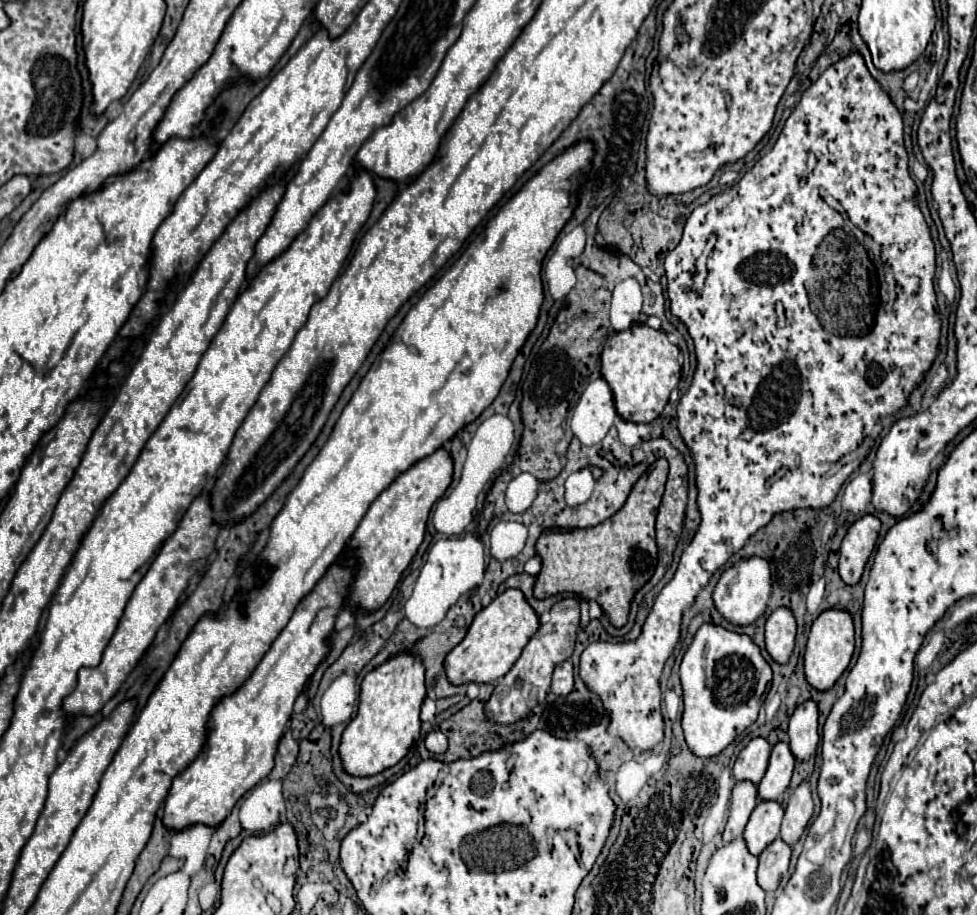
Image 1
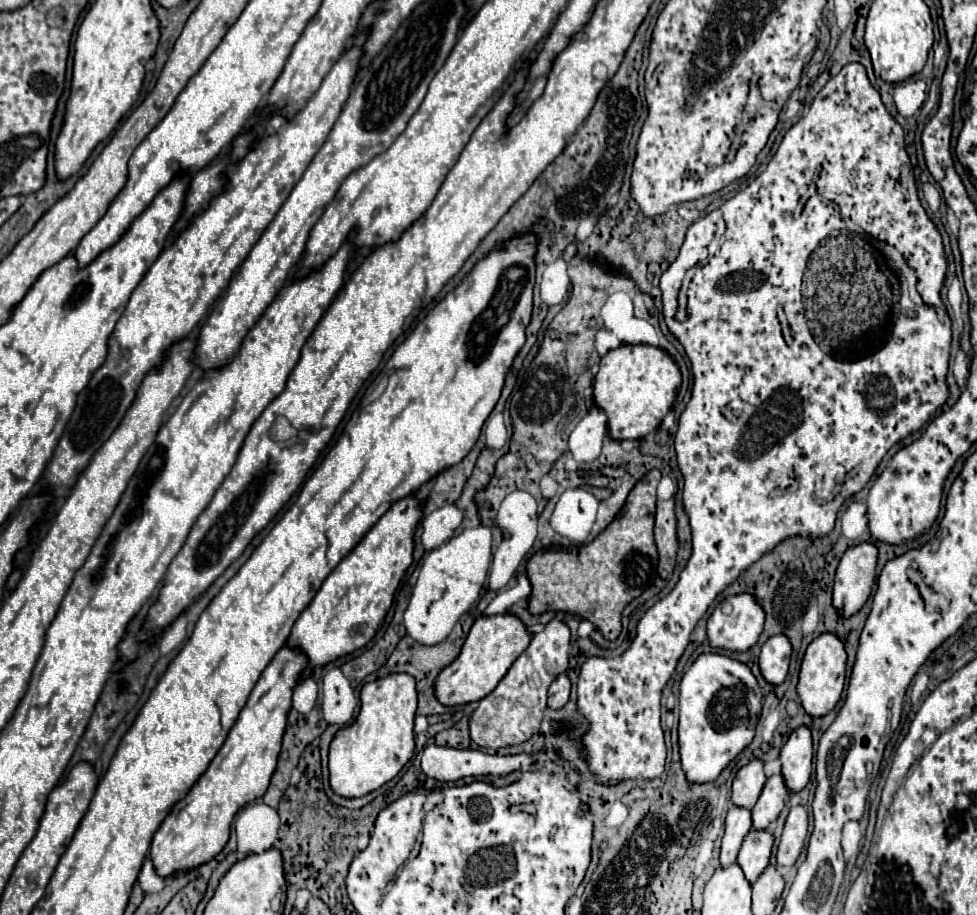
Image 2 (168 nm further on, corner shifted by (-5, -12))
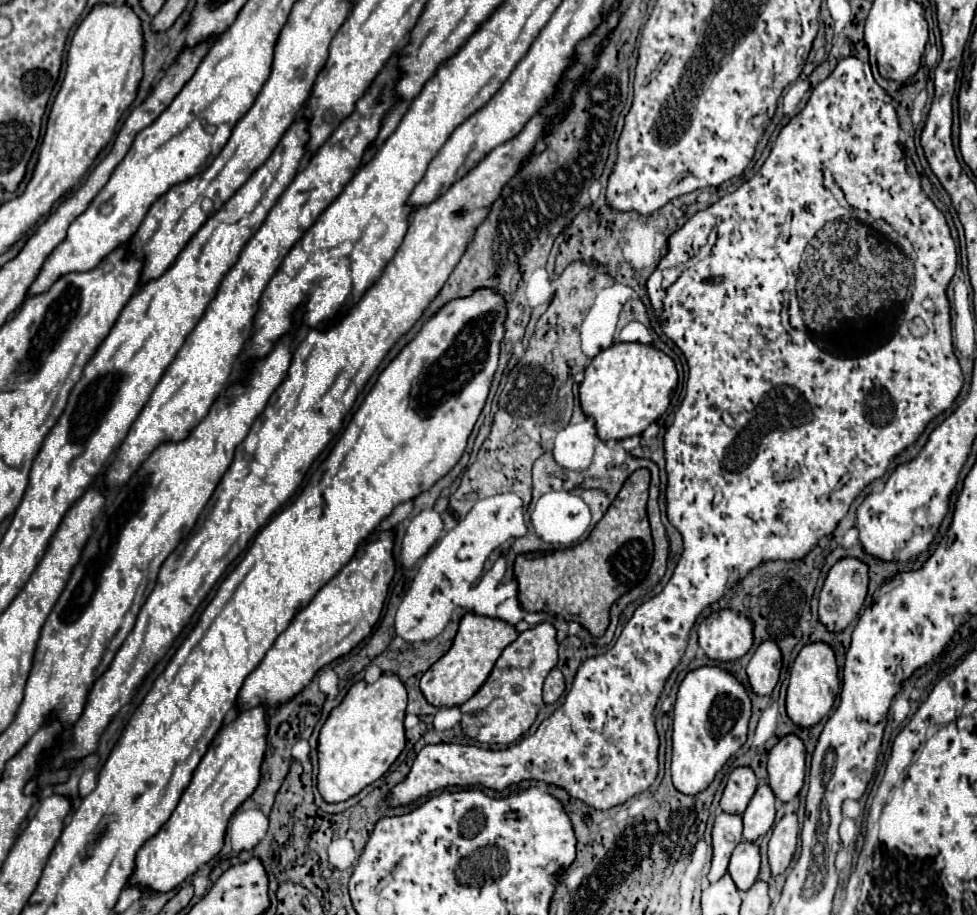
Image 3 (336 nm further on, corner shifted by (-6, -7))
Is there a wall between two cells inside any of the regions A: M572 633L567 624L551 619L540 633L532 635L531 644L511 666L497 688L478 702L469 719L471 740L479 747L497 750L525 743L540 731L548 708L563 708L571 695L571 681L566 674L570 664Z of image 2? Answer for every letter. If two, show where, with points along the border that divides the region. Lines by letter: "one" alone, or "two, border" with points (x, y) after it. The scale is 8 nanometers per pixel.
A: two, border (565, 673), (559, 674), (550, 683), (547, 689), (546, 705), (548, 707)

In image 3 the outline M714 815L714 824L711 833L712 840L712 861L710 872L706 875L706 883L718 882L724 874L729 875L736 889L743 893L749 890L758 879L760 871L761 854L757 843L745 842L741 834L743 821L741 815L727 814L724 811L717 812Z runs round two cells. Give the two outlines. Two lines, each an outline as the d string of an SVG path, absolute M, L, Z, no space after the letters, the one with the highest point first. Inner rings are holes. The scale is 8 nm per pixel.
M718 811L713 815L714 824L711 831L712 861L710 872L705 877L706 883L718 882L724 874L727 874L732 852L743 841L741 815L727 814L724 811Z
M742 841L736 846L730 857L727 873L740 893L754 885L758 879L760 863L761 854L757 843Z

